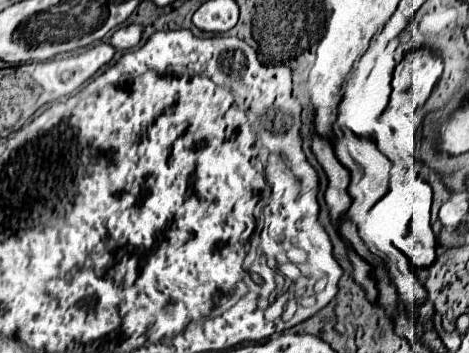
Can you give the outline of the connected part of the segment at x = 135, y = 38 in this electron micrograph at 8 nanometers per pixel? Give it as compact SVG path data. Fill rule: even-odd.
M127 25L127 27L121 27L121 29L117 29L115 33L113 33L113 37L111 37L111 45L115 47L115 49L133 49L137 43L139 43L139 39L141 39L141 31L143 31L143 27L141 25Z

